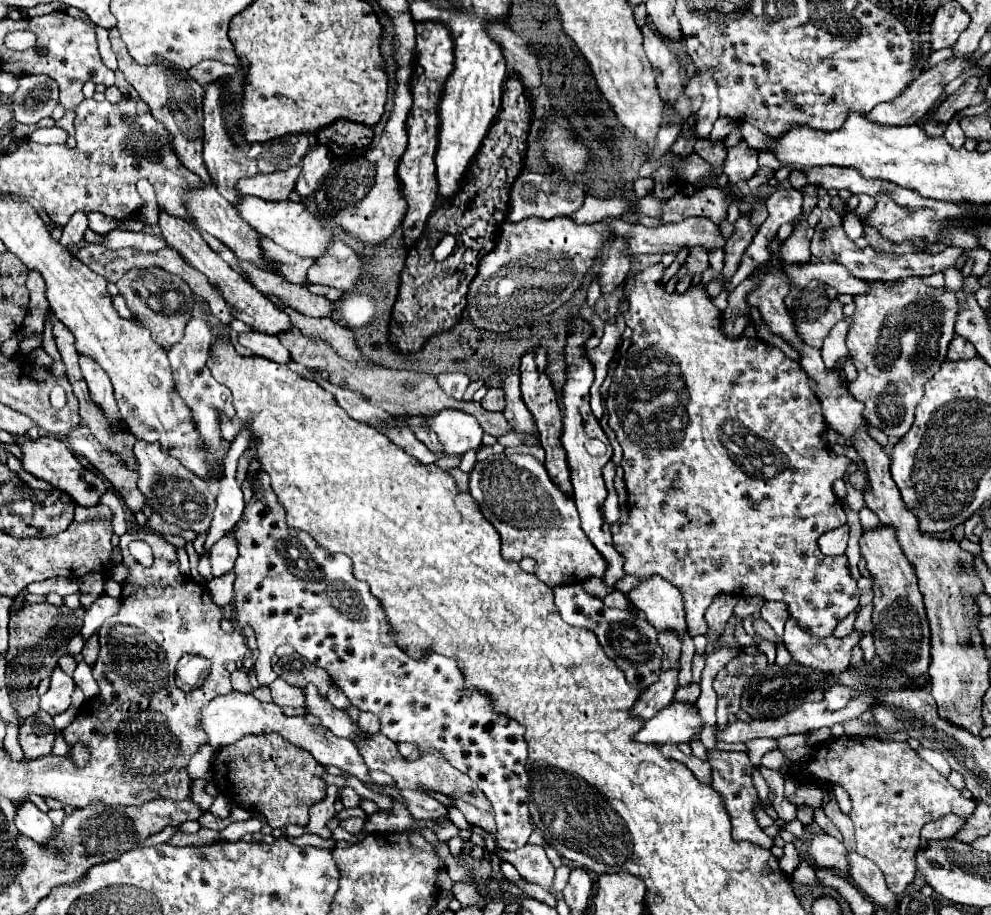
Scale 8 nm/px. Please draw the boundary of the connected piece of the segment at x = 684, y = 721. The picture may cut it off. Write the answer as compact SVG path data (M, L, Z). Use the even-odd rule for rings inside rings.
M671 703L643 725L635 735L639 743L689 743L703 729L703 719L685 703Z

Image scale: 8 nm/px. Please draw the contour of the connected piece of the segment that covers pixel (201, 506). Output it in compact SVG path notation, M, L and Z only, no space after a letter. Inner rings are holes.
M137 439L133 445L133 455L137 461L137 487L147 497L147 505L161 515L167 523L179 525L181 529L191 529L197 535L209 531L209 523L215 509L215 495L209 489L209 483L187 467L179 465L179 461L167 453L163 453L159 443L147 443Z

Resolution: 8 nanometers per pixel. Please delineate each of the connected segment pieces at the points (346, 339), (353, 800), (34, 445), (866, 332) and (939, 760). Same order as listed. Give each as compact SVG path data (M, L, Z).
M279 305L279 309L283 309L289 317L293 327L301 329L305 335L315 335L315 337L323 337L327 343L333 345L333 349L337 349L337 353L341 353L341 357L345 357L347 361L365 361L365 357L359 353L357 345L355 345L355 337L353 331L347 331L347 327L337 325L331 319L315 319L315 317L307 317L297 313L291 307L283 307Z
M339 787L339 797L341 797L341 801L343 801L345 807L357 807L359 805L359 795L353 789Z
M15 435L15 443L19 445L19 449L23 453L21 463L23 463L25 471L35 475L37 479L43 479L43 481L51 483L53 487L57 487L61 491L67 491L73 497L73 501L83 505L83 507L93 507L93 505L99 503L99 495L107 489L103 479L97 477L87 467L83 467L61 439L57 439L57 437L31 439L29 435Z
M901 277L891 283L869 281L869 291L853 297L855 313L851 315L853 323L847 331L847 349L851 363L857 369L857 379L847 381L849 393L865 405L863 417L869 425L881 429L887 437L903 437L915 419L915 407L923 397L923 383L935 375L935 369L945 361L947 345L955 337L955 321L959 315L957 291L947 287L929 287L923 277Z
M923 747L917 750L917 754L921 759L927 761L937 771L939 771L940 774L942 774L945 777L948 777L951 768L941 752L933 751L931 749Z

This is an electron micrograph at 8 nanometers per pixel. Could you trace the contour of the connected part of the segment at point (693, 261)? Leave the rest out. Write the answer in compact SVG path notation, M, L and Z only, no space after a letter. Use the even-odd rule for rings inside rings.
M691 249L691 253L687 255L683 267L677 271L675 281L681 281L685 275L699 277L707 267L709 267L709 261L707 261L707 249Z

